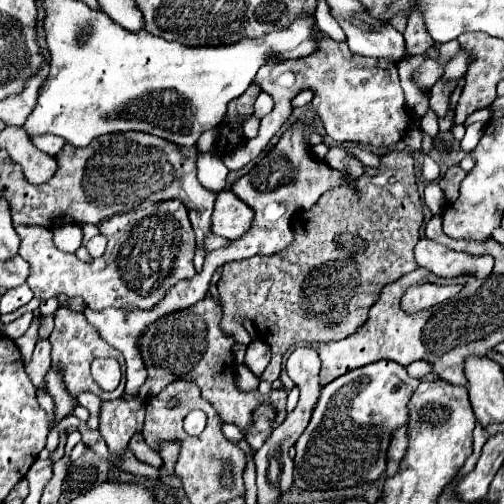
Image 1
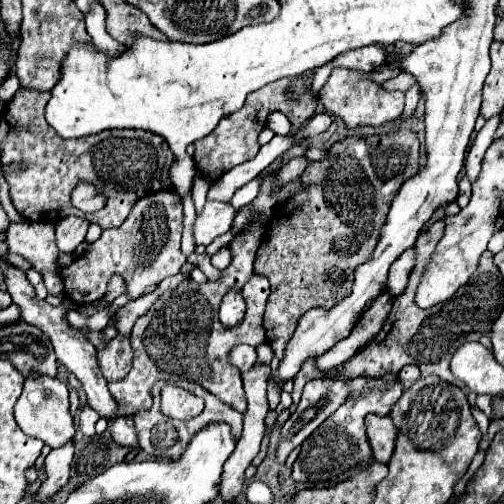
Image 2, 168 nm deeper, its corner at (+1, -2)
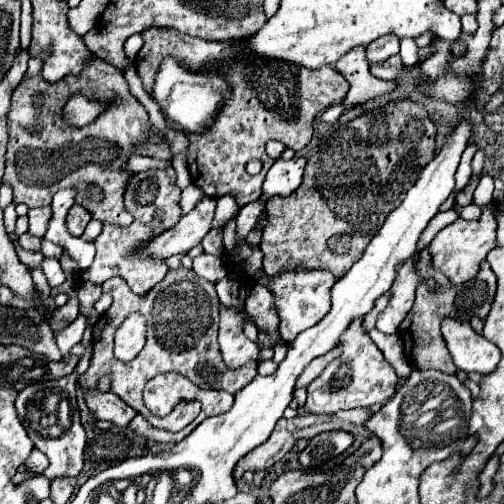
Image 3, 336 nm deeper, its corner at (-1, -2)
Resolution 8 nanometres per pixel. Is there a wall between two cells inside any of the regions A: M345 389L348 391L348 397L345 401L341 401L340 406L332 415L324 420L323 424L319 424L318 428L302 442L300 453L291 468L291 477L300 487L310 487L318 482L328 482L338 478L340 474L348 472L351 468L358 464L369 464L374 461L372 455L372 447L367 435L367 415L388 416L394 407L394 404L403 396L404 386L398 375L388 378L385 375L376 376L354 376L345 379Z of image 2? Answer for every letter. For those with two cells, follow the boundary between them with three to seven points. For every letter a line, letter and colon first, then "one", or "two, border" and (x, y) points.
A: one

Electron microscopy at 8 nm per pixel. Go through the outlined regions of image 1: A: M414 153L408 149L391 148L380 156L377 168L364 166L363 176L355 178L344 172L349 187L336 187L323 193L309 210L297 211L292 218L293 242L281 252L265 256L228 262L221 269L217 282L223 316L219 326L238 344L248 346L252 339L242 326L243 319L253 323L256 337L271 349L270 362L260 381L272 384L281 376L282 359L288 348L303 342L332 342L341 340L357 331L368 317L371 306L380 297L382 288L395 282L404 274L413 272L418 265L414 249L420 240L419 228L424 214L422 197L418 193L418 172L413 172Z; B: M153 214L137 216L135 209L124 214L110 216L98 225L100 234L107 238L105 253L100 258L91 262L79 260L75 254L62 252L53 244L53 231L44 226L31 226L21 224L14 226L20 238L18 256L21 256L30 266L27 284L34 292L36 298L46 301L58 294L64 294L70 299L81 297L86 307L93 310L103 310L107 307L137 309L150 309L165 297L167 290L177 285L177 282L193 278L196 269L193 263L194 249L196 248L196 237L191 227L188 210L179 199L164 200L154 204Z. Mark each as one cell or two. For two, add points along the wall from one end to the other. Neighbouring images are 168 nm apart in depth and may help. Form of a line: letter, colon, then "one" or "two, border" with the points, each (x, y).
A: one
B: one

